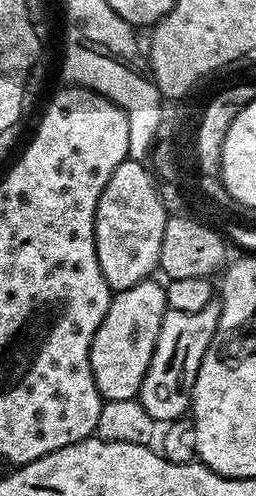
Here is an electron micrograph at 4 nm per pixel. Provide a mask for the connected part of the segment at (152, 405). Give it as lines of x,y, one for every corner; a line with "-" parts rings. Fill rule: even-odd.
214,302
203,306
203,310
195,310
195,314
187,314
183,310
175,310
174,308
169,308
163,314
163,326
159,326
159,342
155,342
155,354
151,354
151,366
147,366
147,374
143,374
143,386
139,393
139,401
141,402
143,409
146,410
147,414
151,416
153,421
162,422
162,420
173,420
169,422
177,422
181,415
188,413
190,411
191,405
193,403
193,387
195,386
195,378
199,374
199,366
203,362
203,358
208,352
214,347
213,335
218,335
219,329
217,323
221,317
221,305
220,303

